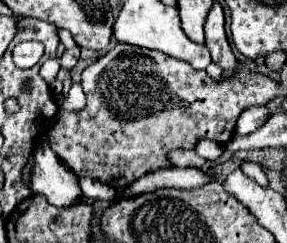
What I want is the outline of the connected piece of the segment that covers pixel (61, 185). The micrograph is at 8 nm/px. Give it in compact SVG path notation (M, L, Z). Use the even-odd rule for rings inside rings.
M42 134L36 140L34 148L34 166L30 172L30 190L32 194L42 194L54 206L70 206L80 198L78 176L68 170L68 166L56 158L48 134Z

